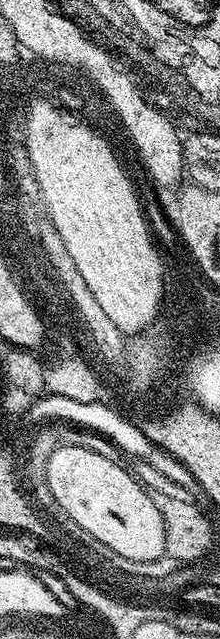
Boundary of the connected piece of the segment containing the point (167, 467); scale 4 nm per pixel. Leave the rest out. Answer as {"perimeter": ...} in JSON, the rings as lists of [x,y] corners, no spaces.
{"perimeter":[[[62,396],[60,399],[46,399],[43,403],[38,403],[34,408],[34,419],[45,418],[62,418],[67,425],[75,427],[84,427],[88,431],[96,431],[99,435],[106,436],[115,447],[120,448],[127,456],[135,459],[142,459],[146,463],[151,463],[158,471],[166,475],[173,483],[183,485],[191,482],[191,475],[188,469],[177,459],[176,456],[170,455],[162,447],[158,447],[147,437],[146,432],[137,423],[129,423],[122,415],[117,415],[112,406],[105,402],[82,404],[80,401],[69,400],[68,397]]]}

